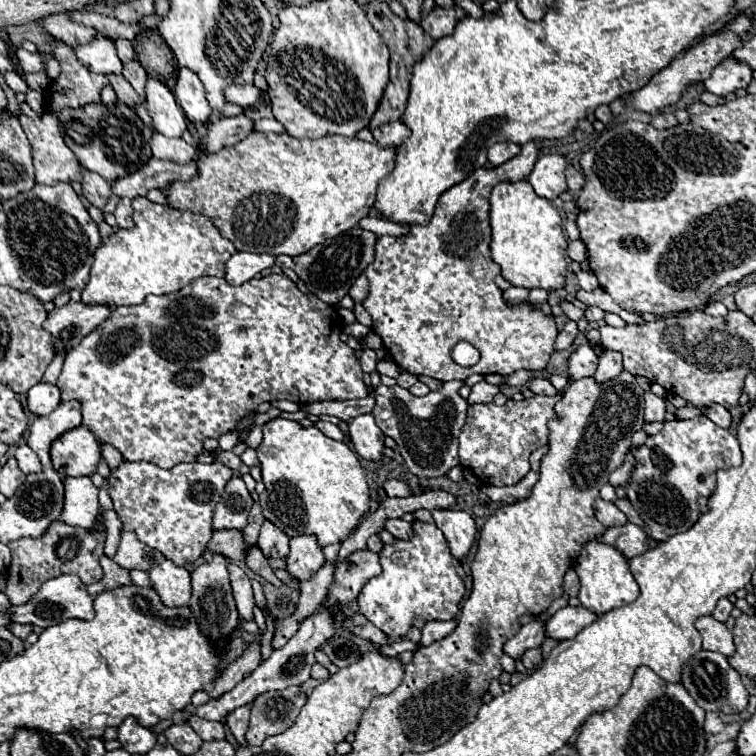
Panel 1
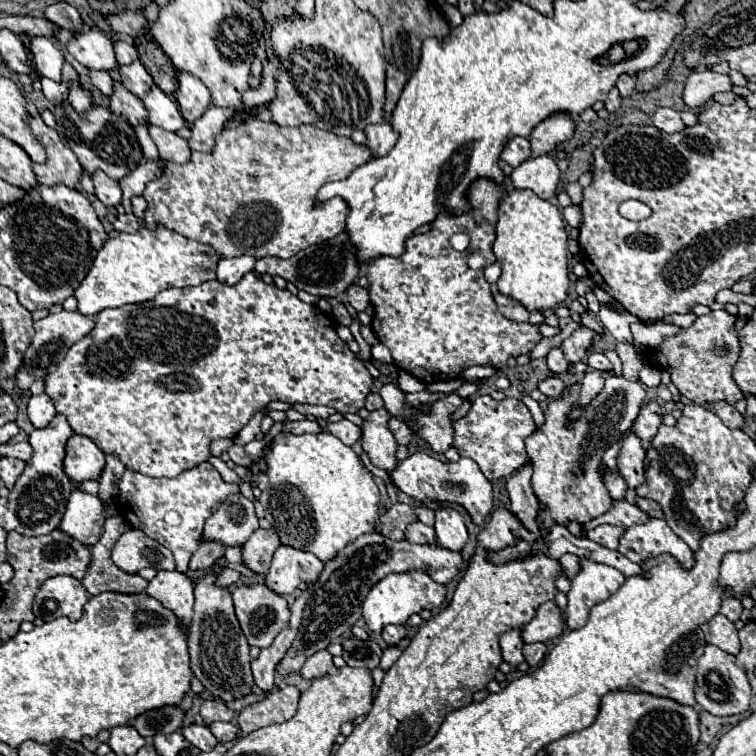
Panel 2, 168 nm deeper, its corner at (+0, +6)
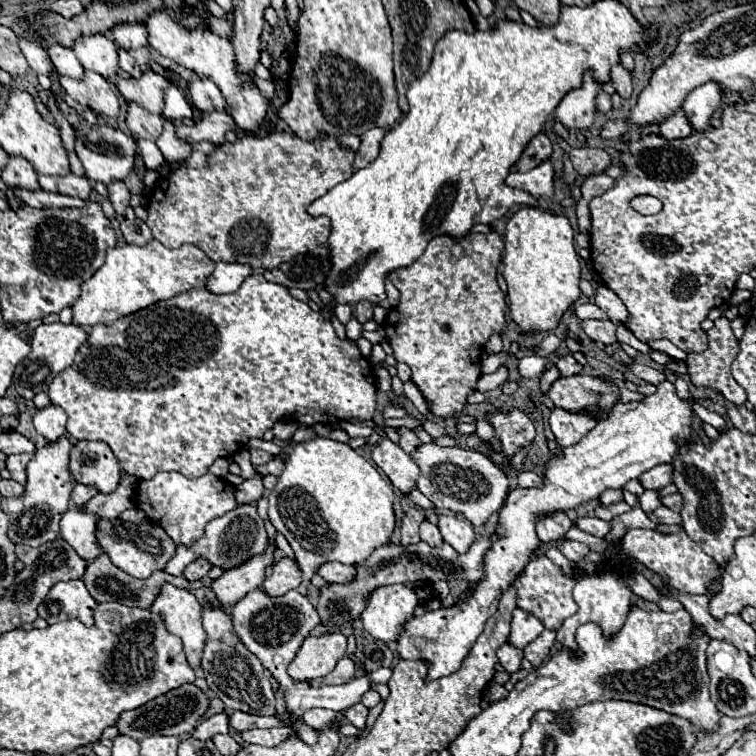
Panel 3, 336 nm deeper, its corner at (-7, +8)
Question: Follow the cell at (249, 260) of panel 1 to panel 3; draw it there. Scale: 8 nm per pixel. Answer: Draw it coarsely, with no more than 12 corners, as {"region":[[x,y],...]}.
{"region":[[217,263],[205,287],[233,293],[251,275],[249,265]]}

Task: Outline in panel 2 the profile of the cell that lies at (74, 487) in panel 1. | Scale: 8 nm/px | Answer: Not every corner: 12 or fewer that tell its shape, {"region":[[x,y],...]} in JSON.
{"region":[[76,487],[62,517],[62,531],[92,547],[104,527],[96,495]]}

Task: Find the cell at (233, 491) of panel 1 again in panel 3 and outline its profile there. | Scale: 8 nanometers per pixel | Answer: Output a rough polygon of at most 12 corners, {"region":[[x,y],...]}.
{"region":[[255,505],[207,523],[179,545],[165,571],[181,575],[197,557],[223,571],[265,553],[269,537]]}

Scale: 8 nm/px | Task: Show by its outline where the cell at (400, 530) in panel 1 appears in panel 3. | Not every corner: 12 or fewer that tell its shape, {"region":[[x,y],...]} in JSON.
{"region":[[423,521],[421,541],[429,545],[443,545],[437,525]]}

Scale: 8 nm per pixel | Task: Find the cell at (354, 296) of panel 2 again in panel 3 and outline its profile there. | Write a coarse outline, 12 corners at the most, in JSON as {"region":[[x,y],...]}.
{"region":[[359,301],[355,307],[357,321],[363,325],[373,319],[373,305]]}

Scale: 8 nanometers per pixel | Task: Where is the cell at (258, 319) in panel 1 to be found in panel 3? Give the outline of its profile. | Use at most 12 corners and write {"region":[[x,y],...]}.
{"region":[[249,275],[93,325],[47,391],[137,479],[277,421],[371,421],[375,373]]}

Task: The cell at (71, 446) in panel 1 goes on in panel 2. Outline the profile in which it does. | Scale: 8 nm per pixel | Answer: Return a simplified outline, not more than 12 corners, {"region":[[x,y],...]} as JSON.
{"region":[[86,435],[66,443],[64,471],[80,483],[98,479],[102,449]]}

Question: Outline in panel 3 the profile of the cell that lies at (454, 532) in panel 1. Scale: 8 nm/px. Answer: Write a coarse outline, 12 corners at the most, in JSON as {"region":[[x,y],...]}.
{"region":[[439,515],[443,541],[465,553],[475,541],[473,525],[455,515]]}

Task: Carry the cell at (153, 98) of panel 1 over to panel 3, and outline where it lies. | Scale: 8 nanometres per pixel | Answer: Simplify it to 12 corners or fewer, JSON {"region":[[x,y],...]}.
{"region":[[171,85],[165,91],[167,119],[193,117],[185,93]]}

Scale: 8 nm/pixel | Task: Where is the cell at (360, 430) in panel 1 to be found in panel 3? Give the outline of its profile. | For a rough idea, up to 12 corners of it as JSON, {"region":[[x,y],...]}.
{"region":[[383,439],[373,461],[393,487],[409,495],[419,467],[397,443]]}

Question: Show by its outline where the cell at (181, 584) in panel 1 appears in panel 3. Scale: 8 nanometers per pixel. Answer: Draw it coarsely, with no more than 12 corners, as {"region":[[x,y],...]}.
{"region":[[161,587],[153,613],[199,667],[205,631],[191,591]]}

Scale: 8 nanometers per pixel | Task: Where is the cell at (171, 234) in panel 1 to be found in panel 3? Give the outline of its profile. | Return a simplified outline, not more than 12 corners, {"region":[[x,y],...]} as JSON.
{"region":[[119,243],[81,285],[73,323],[93,327],[201,287],[195,245]]}

